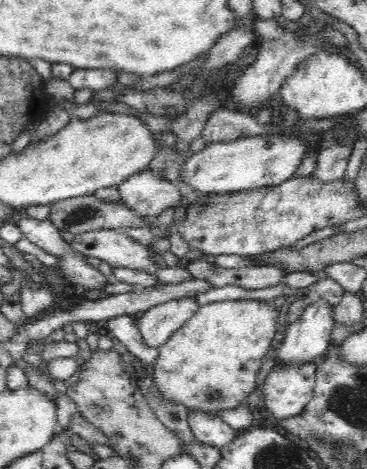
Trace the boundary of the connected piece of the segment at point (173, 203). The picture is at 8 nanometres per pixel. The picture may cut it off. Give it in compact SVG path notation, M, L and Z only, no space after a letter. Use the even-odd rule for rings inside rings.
M149 168L121 183L117 190L121 202L147 218L161 215L168 207L176 209L182 199L180 191L170 181L160 179Z

